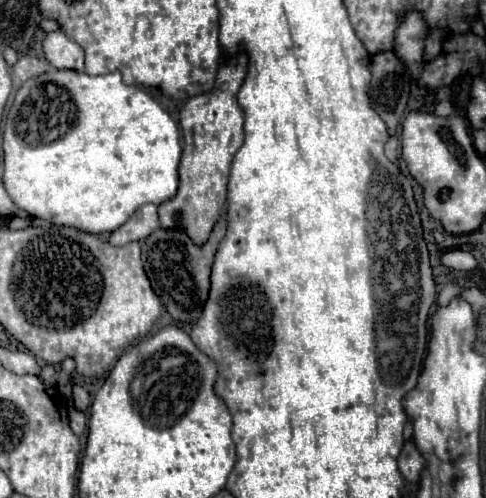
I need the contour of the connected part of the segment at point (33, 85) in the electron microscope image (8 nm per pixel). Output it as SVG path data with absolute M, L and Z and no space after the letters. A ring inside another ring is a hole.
M48 70L26 80L8 110L4 134L4 188L30 216L90 234L114 232L142 202L162 204L178 190L180 136L171 115L144 89L122 82L118 72L90 76L76 70Z

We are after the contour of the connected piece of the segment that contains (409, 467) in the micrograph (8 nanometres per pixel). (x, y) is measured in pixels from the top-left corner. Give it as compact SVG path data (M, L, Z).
M406 442L402 448L402 454L398 458L398 468L402 472L402 476L408 482L418 482L420 480L420 472L424 468L424 458L422 454L416 450L414 442Z

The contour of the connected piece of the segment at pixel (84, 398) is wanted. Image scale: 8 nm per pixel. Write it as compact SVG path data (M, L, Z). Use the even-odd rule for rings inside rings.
M78 384L72 386L72 400L74 400L78 410L86 410L90 406L90 394L82 386L78 386Z

